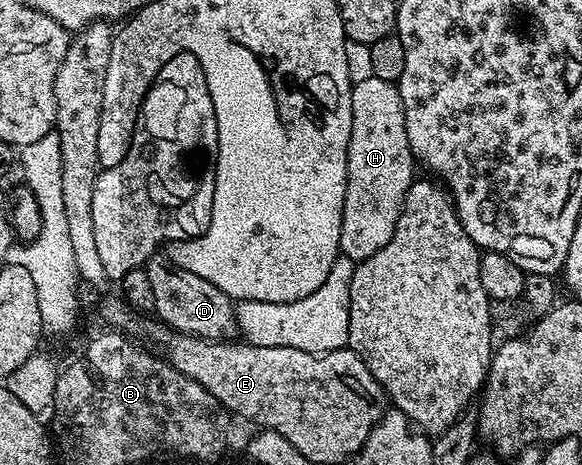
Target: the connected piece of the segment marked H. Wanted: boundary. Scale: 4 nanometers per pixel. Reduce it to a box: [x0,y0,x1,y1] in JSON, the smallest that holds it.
[339,77,417,264]

